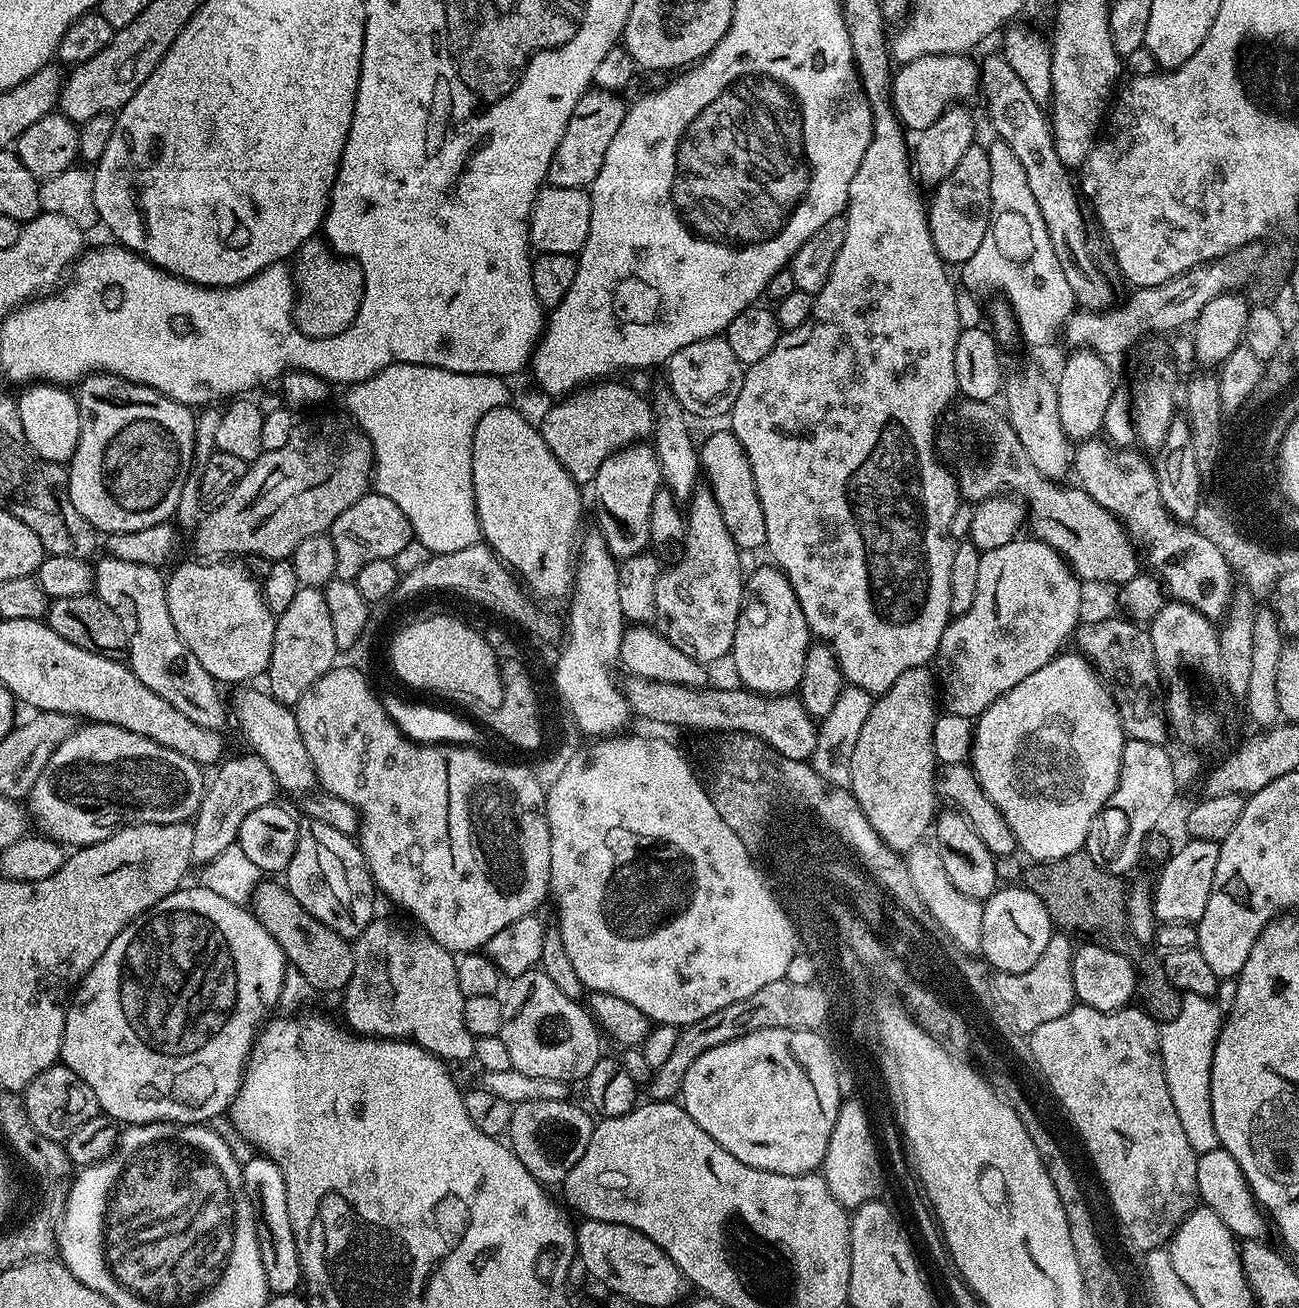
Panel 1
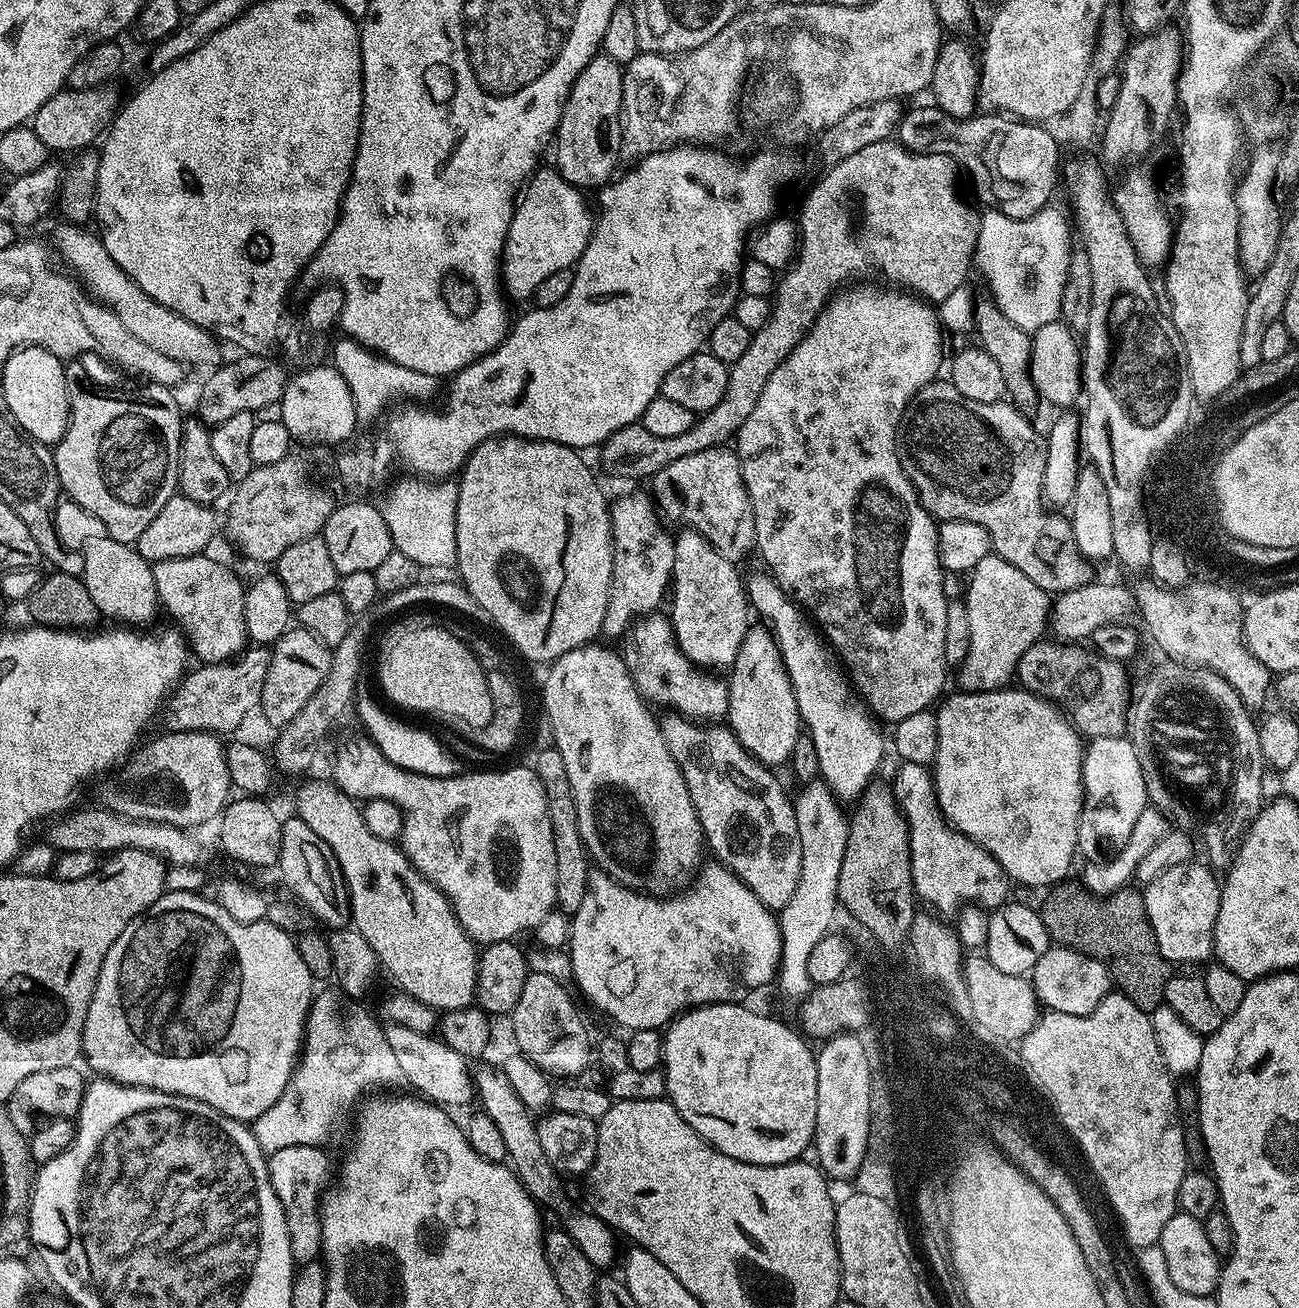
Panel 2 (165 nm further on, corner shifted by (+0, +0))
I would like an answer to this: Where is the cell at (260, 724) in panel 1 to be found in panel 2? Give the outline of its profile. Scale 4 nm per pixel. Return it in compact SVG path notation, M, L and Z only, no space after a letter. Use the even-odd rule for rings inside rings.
M331 779L306 781L298 794L295 815L306 822L306 826L310 826L310 830L326 842L326 846L330 846L344 875L344 885L348 888L351 927L373 947L383 971L388 971L400 983L399 991L413 996L440 1014L469 1007L476 998L480 961L478 945L468 937L454 914L452 904L443 894L408 861L393 841L380 840L370 834L361 805L340 791Z

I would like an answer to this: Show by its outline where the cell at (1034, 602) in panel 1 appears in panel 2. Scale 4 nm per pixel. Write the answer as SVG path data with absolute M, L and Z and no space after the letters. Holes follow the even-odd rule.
M995 554L982 558L982 562L978 562L978 566L972 569L970 579L972 581L968 584L968 596L966 595L970 618L970 650L968 657L958 668L959 687L965 692L994 692L1005 687L1015 677L1022 654L1045 635L1049 627L1050 596L1034 586L1034 582L1030 582L1030 578L1022 574L1022 570Z

